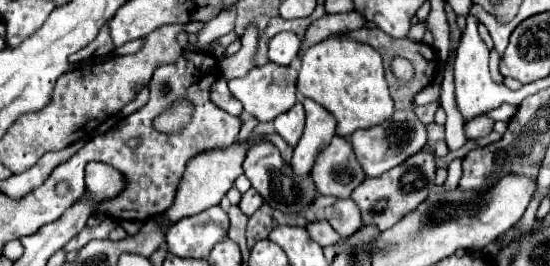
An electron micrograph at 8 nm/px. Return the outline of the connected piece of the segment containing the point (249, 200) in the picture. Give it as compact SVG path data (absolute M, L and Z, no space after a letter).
M249 188L249 190L243 194L243 198L241 198L241 202L239 202L239 208L241 208L241 212L245 212L247 216L253 216L253 212L255 212L261 204L263 204L263 198L261 198L253 188Z

